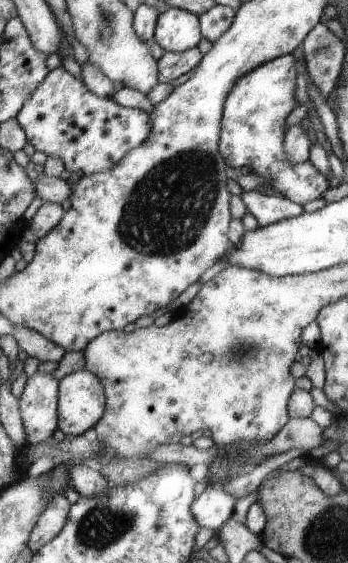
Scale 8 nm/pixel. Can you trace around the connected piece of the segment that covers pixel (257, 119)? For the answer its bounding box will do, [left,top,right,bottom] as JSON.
[220,53,329,204]

